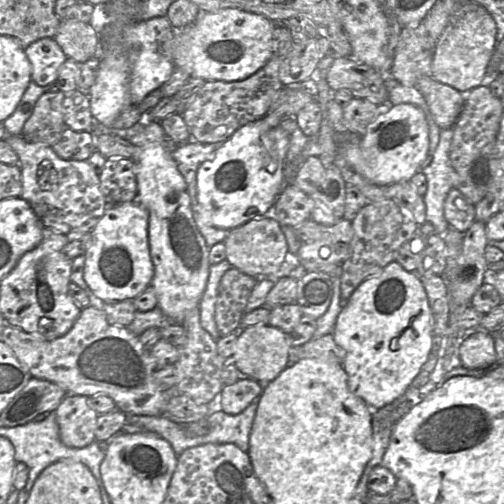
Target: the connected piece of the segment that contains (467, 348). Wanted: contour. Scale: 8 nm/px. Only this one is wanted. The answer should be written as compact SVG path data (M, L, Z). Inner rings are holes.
M477 332L465 338L458 348L458 357L461 365L467 369L490 369L496 364L492 333Z

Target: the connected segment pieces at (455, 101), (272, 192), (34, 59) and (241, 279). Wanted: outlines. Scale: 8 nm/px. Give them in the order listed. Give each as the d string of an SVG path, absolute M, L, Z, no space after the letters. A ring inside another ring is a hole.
M430 75L420 77L416 88L423 95L436 125L440 129L453 127L462 111L465 95Z
M263 118L242 126L225 140L214 156L197 169L197 200L207 212L208 221L216 228L232 230L253 219L262 218L285 187L283 170L288 146L287 133L280 126L268 125Z
M54 38L39 39L24 51L31 64L31 80L42 87L55 83L67 56Z
M234 267L223 274L218 286L214 314L220 337L239 328L246 304L257 281L257 278Z

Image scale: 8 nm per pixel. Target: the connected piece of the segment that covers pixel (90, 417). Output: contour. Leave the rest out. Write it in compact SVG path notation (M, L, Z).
M67 395L55 411L62 443L71 448L84 448L95 440L98 414L89 406L89 398Z

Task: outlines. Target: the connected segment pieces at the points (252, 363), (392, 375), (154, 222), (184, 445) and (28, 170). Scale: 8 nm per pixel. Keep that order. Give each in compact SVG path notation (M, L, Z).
M256 325L242 330L234 346L234 352L227 362L232 362L244 377L256 380L265 386L286 369L289 359L287 336L281 330L270 325Z
M397 261L390 262L379 275L364 280L354 290L346 306L341 310L337 317L332 335L335 344L345 352L343 369L347 374L349 390L355 396L361 398L372 409L380 409L391 404L405 393L410 383L420 372L423 364L427 361L432 348L432 315L427 294L420 277L414 272L406 271Z
M159 142L138 147L141 153L136 162L138 190L135 202L149 213L148 240L154 265L151 286L162 312L175 323L182 323L188 311L198 308L206 288L211 266L210 248L194 221L187 185L171 150Z
M259 397L240 414L228 415L222 410L217 410L208 417L188 424L177 424L164 417L126 415L126 423L140 427L144 432L157 434L172 446L175 454L179 456L186 449L204 444L234 444L241 451L248 453L249 438L253 421L259 404Z
M8 136L7 143L19 157L21 198L26 200L45 228L68 235L76 231L92 231L107 209L100 189L99 175L87 160L64 160L48 145L35 144L19 136Z

